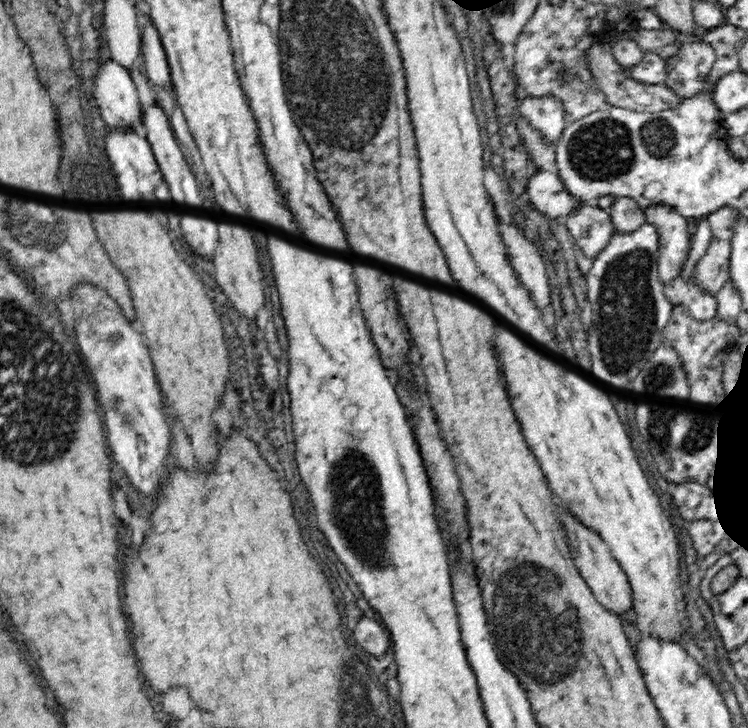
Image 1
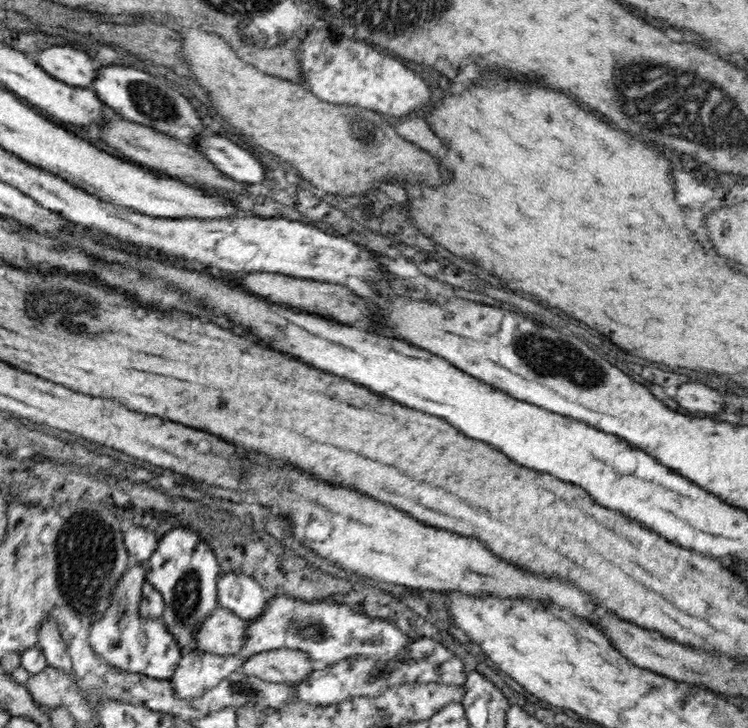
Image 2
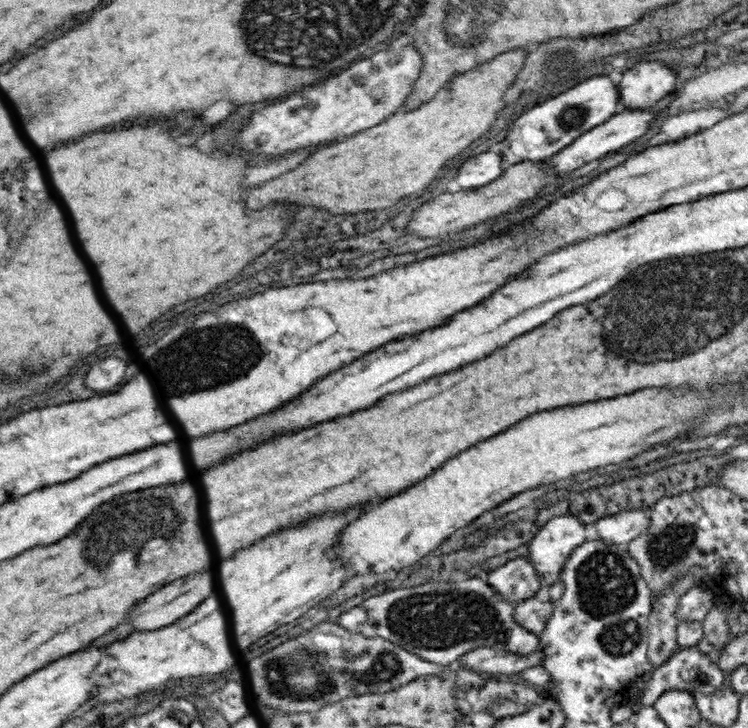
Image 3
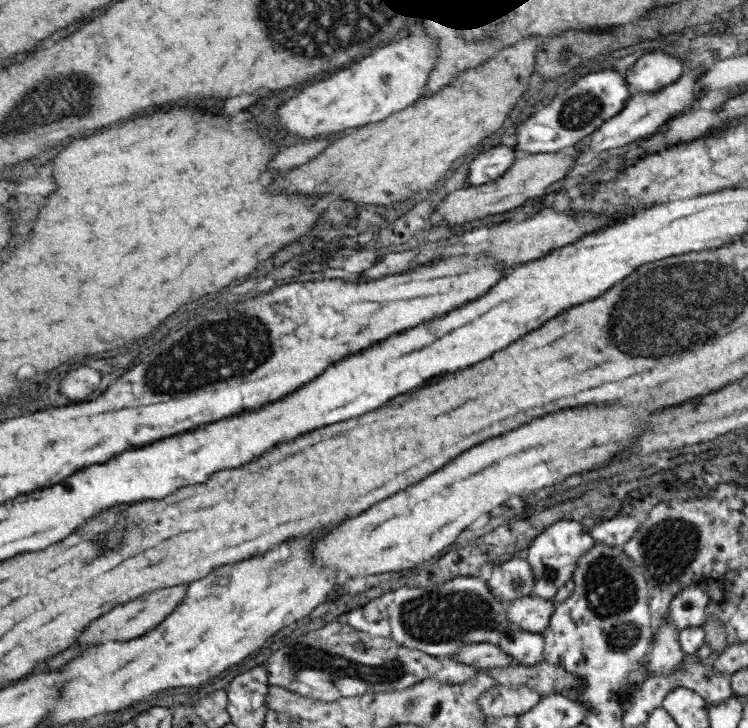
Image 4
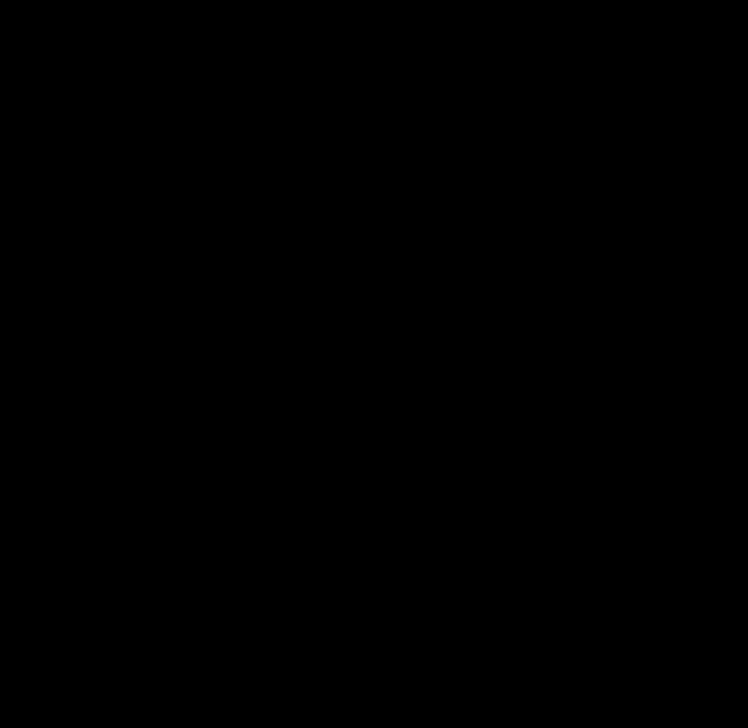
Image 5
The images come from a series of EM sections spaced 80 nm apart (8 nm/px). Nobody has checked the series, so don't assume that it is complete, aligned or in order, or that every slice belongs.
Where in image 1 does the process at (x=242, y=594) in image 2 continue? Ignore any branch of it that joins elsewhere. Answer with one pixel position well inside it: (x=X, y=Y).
(x=591, y=227)

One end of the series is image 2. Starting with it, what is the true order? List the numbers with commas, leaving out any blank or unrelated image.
2, 4, 3, 1

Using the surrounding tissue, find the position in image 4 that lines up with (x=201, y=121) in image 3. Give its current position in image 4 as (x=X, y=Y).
(x=214, y=116)

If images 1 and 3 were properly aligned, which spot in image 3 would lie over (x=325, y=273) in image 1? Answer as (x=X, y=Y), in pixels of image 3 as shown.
(x=436, y=306)

